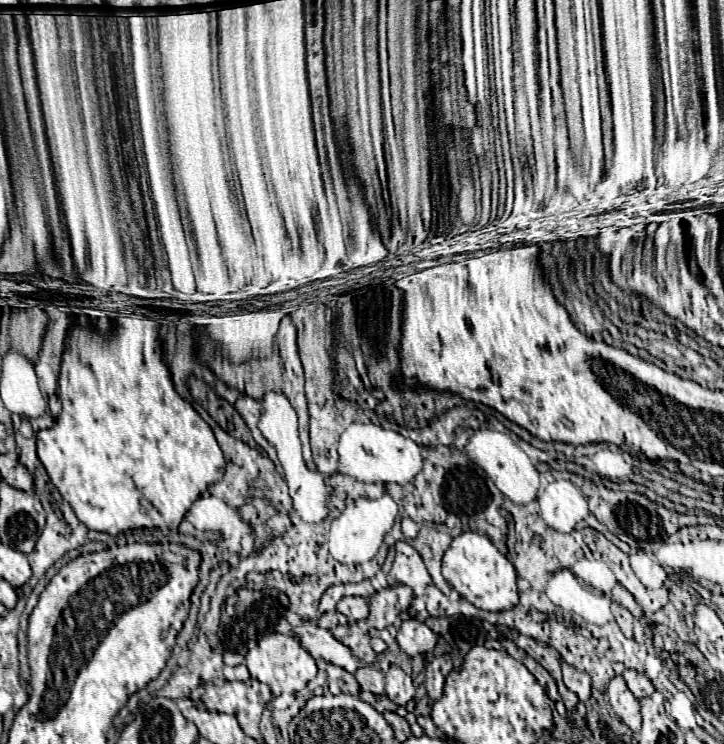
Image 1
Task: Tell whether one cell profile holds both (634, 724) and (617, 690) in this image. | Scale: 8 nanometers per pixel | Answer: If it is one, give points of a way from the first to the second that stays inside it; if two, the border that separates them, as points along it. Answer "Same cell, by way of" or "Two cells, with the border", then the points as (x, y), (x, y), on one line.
Same cell, by way of (613, 702)

